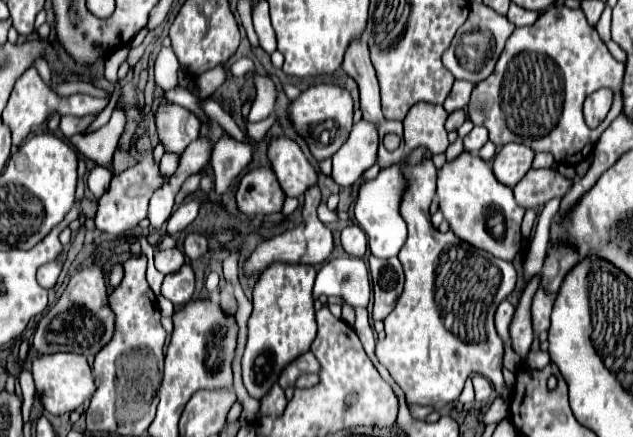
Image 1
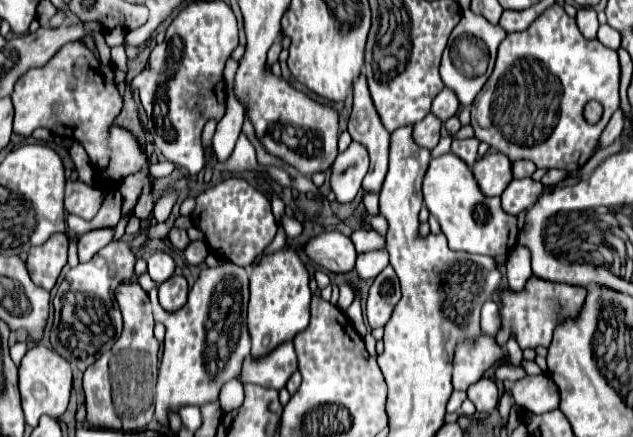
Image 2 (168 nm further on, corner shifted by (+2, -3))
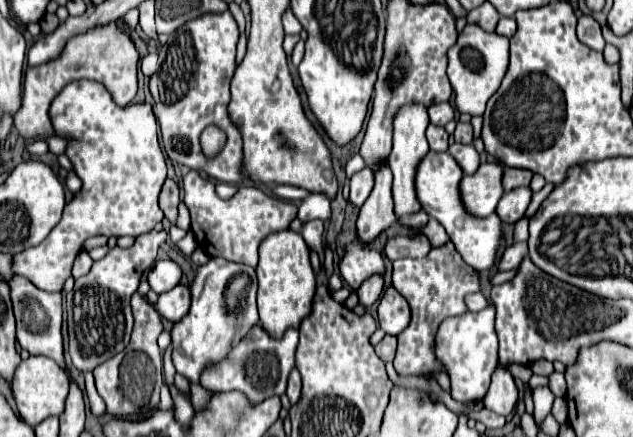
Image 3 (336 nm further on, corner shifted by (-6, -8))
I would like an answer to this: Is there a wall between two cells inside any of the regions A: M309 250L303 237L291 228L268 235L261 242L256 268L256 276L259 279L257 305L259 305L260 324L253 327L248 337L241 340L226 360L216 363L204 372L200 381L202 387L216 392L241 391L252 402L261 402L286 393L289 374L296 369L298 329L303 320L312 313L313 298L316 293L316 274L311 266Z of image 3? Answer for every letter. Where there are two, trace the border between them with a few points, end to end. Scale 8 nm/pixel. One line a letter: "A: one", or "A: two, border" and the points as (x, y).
A: two, border (259, 324), (274, 338), (280, 338), (289, 328), (297, 329)

